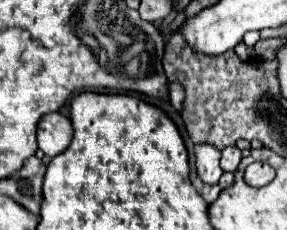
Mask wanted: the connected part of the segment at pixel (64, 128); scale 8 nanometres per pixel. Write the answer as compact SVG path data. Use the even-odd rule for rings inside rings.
M50 112L44 114L38 122L38 148L46 154L46 156L56 156L62 150L68 148L70 140L72 140L72 128L70 128L70 120L66 116L62 116L60 112Z

